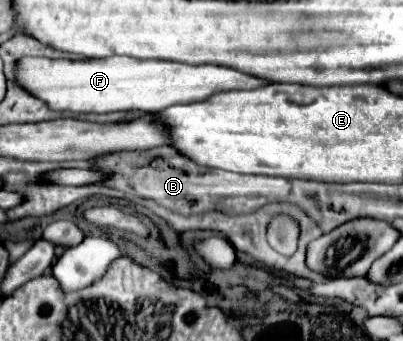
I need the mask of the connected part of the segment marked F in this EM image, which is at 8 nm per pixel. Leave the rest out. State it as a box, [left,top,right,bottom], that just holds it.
[16,55,248,113]

